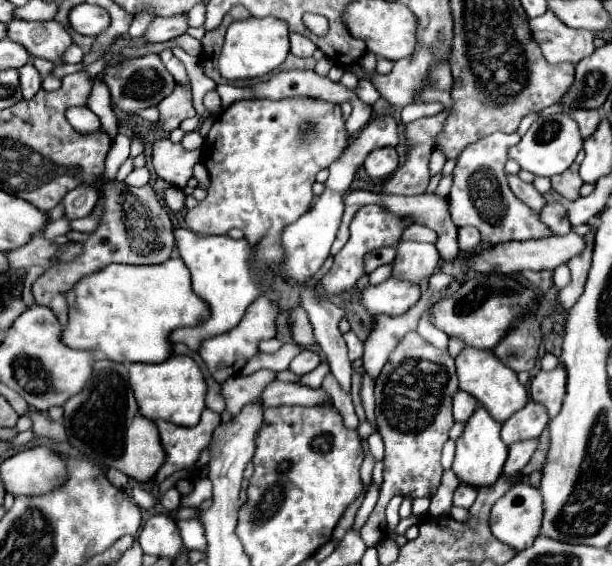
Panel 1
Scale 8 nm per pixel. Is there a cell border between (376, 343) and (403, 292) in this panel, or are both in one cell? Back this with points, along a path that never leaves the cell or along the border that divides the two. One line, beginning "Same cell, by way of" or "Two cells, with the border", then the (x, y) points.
Two cells, with the border (374, 315), (402, 316), (415, 304), (418, 304), (422, 291)

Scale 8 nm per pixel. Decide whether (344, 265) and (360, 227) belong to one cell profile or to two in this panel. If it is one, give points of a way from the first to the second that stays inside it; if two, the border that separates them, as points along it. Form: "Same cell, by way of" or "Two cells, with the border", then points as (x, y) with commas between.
Same cell, by way of (354, 248)

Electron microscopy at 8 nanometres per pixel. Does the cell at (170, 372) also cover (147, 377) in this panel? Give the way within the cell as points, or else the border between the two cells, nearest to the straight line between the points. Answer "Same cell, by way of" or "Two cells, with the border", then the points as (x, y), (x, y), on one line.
Same cell, by way of (158, 370)

